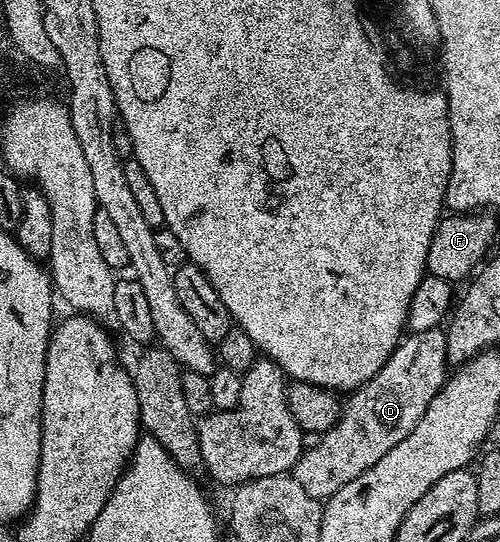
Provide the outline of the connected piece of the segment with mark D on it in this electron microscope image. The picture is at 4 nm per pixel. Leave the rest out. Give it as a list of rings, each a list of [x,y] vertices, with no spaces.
[[[438,327],[406,335],[391,352],[385,366],[369,382],[350,393],[338,422],[316,439],[315,447],[304,449],[291,475],[315,500],[321,502],[331,497],[412,432],[448,375],[444,329]]]

